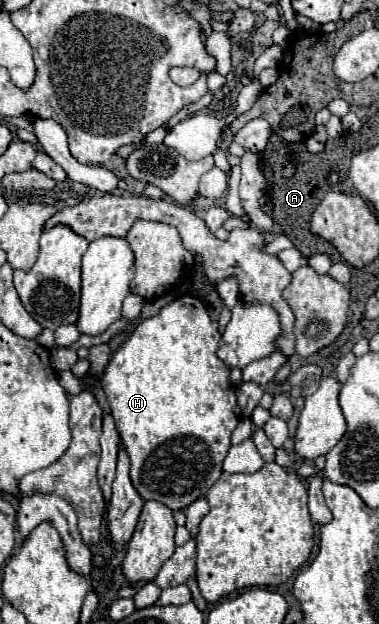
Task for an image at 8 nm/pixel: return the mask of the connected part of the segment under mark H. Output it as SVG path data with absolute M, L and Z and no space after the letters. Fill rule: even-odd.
M186 293L164 305L158 315L142 319L112 353L104 369L102 389L132 463L130 479L144 501L162 501L172 511L186 509L192 501L204 497L222 473L230 435L240 419L240 407L230 381L230 367L216 355L218 343L218 323L210 319L202 299Z

